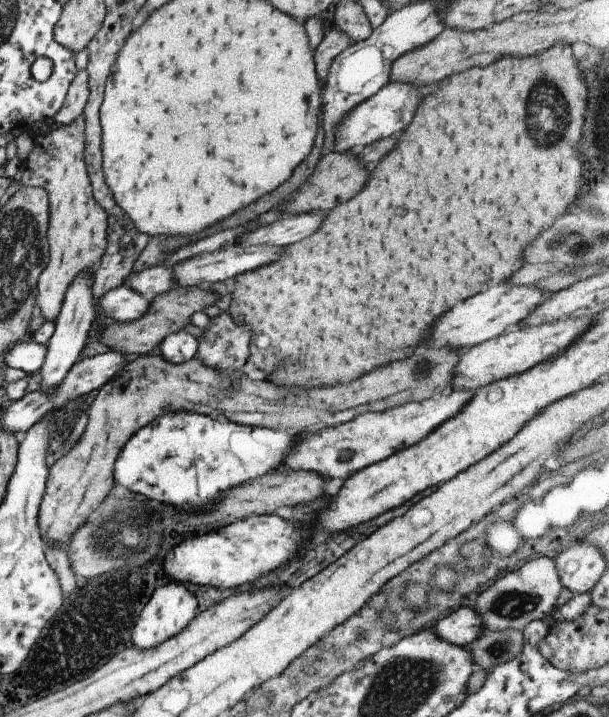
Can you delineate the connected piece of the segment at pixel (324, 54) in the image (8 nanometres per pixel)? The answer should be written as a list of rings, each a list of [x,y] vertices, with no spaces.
[[[333,26],[326,32],[320,44],[315,48],[316,72],[319,76],[322,90],[324,90],[324,84],[327,82],[329,71],[335,58],[354,43],[356,42],[350,35]]]

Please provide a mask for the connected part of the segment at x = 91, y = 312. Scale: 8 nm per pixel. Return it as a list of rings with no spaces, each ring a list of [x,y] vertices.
[[[94,272],[80,273],[79,277],[76,277],[67,288],[59,315],[55,320],[54,334],[49,341],[45,342],[47,353],[44,364],[38,373],[41,376],[41,386],[38,390],[49,391],[56,388],[59,382],[62,382],[65,374],[72,368],[72,365],[81,357],[80,351],[87,343],[90,332],[93,332],[93,323],[97,318],[97,308],[92,288],[93,276]]]

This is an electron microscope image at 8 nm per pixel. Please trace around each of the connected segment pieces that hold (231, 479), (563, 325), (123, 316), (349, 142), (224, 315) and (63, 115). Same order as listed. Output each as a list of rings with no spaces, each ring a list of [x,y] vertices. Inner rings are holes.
[[[178,411],[155,418],[130,437],[116,459],[113,480],[132,492],[144,494],[152,502],[202,512],[219,501],[220,492],[278,470],[297,443],[297,436],[288,431]]]
[[[578,317],[564,321],[544,323],[535,327],[525,326],[523,329],[511,328],[496,338],[487,340],[482,344],[470,347],[461,352],[459,361],[455,364],[449,391],[475,391],[493,382],[523,373],[540,362],[547,361],[555,354],[561,353],[568,345],[592,324],[592,318]]]
[[[126,284],[105,292],[99,300],[99,308],[110,321],[126,322],[140,318],[148,310],[149,300],[128,288]]]
[[[386,83],[374,96],[355,106],[335,127],[335,143],[333,150],[338,153],[346,153],[350,150],[356,152],[363,146],[392,136],[392,132],[404,130],[414,110],[420,102],[420,94],[416,92],[420,87],[410,86],[408,83]]]
[[[222,311],[218,316],[212,317],[203,336],[198,338],[197,356],[200,362],[222,373],[235,373],[249,360],[250,345],[253,330],[244,323],[236,324],[228,311]]]
[[[86,69],[79,70],[68,87],[62,108],[53,116],[52,122],[67,125],[83,114],[89,99],[89,76]]]

